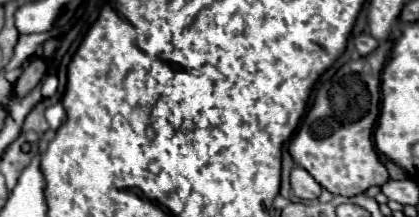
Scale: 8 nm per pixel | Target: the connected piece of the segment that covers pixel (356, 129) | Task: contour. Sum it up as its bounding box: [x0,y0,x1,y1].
[289,29,399,197]

